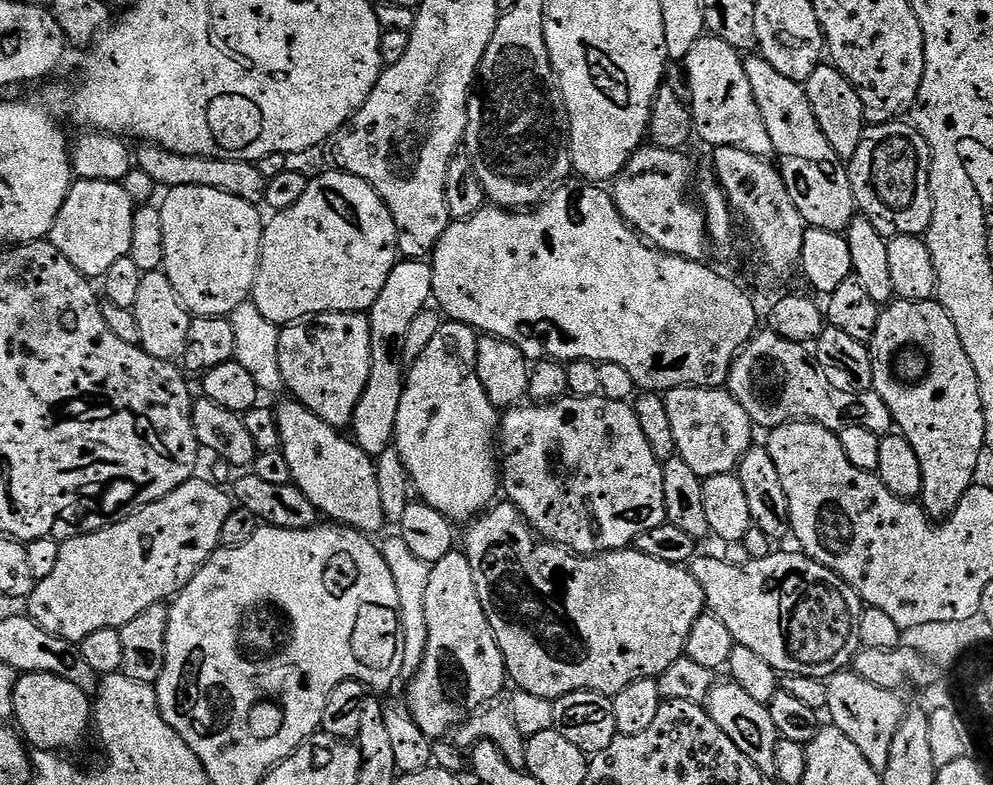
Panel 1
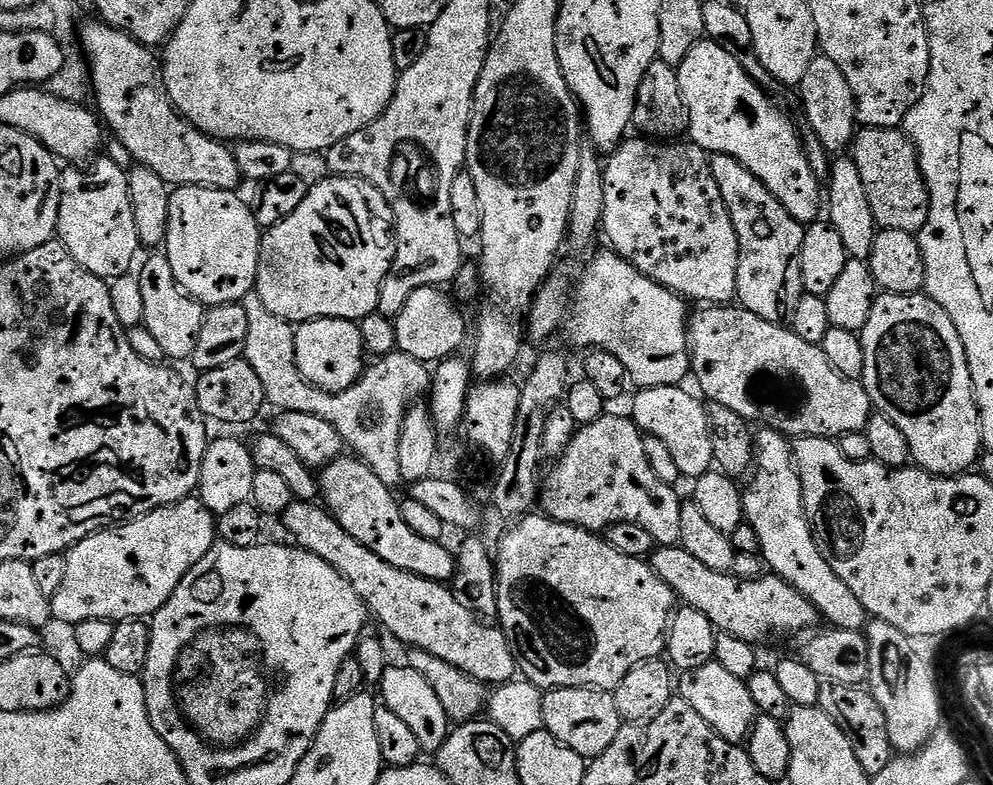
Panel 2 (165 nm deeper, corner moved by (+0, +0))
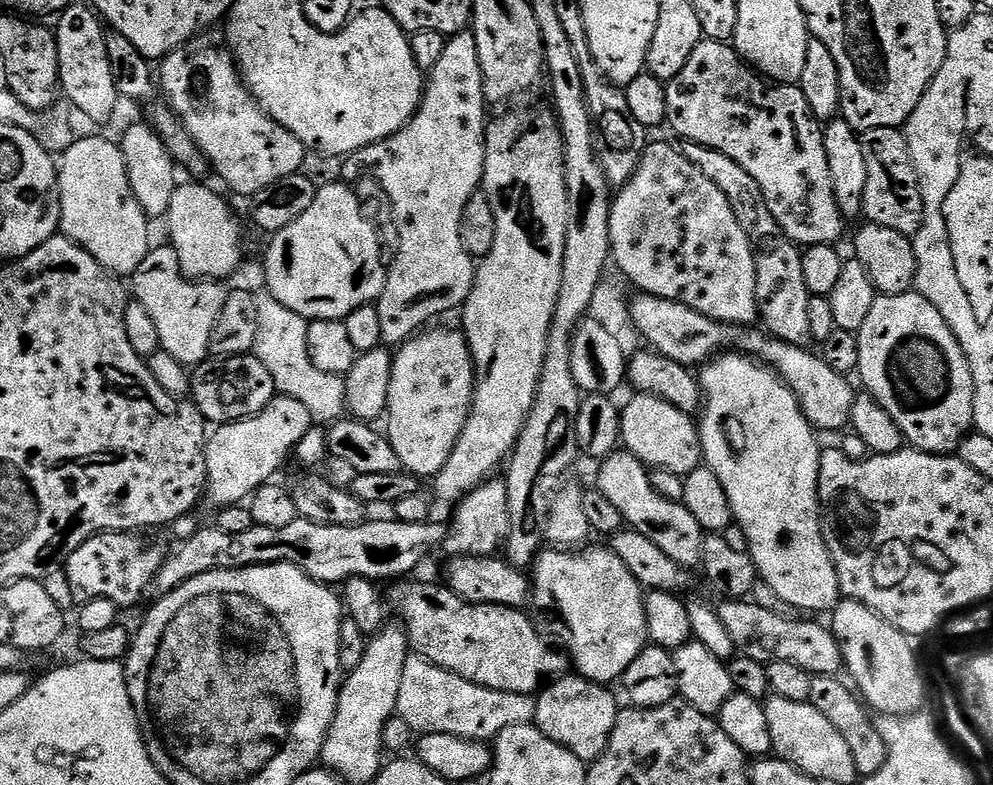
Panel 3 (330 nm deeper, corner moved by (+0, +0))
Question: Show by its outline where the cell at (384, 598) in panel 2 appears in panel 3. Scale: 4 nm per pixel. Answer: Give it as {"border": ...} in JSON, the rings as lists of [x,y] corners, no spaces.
{"border":[[[400,582],[395,585],[396,588],[390,592],[390,604],[396,612],[401,616],[402,627],[405,632],[408,633],[408,643],[411,651],[417,656],[423,656],[424,659],[429,660],[431,664],[436,664],[439,668],[445,668],[450,670],[454,674],[458,674],[462,678],[466,678],[470,682],[474,682],[478,686],[486,686],[490,690],[498,690],[499,692],[509,692],[510,694],[520,694],[522,696],[532,696],[533,694],[539,693],[545,686],[553,684],[555,680],[563,680],[565,676],[569,675],[570,672],[570,660],[563,651],[555,652],[552,648],[547,648],[544,645],[542,637],[536,633],[536,628],[527,620],[523,615],[525,614],[521,609],[518,608],[502,608],[500,606],[494,606],[493,604],[467,604],[465,600],[461,600],[451,588],[447,586],[441,586],[439,588],[436,584],[404,584],[408,582]]]}

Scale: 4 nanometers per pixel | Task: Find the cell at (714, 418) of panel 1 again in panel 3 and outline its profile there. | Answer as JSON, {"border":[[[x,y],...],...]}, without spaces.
{"border":[[[639,394],[633,395],[633,397],[628,405],[623,405],[620,413],[620,439],[629,454],[638,458],[649,470],[666,471],[670,475],[681,478],[689,476],[696,468],[701,467],[700,429],[697,421],[691,416],[682,414],[682,410],[678,410],[678,406],[670,406],[665,400]]]}

